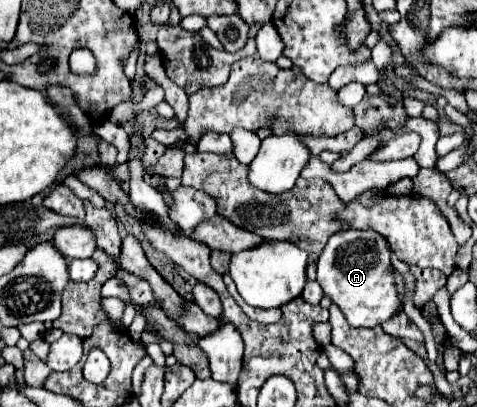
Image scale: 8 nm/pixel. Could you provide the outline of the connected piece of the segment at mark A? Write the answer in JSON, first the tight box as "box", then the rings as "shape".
{"box":[318,231,402,327],"shape":[[[340,231],[334,233],[318,259],[318,283],[340,307],[352,327],[376,327],[390,319],[402,305],[394,287],[390,249],[386,239],[376,231]]]}

